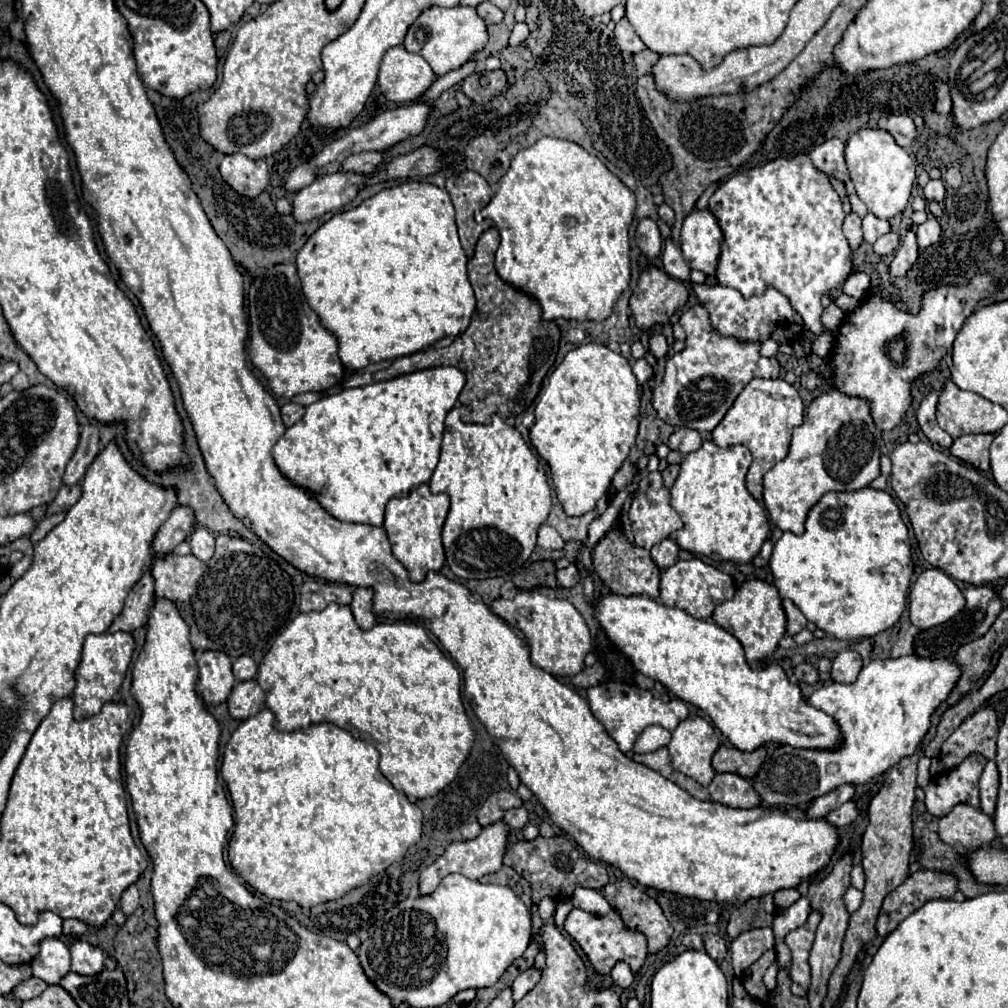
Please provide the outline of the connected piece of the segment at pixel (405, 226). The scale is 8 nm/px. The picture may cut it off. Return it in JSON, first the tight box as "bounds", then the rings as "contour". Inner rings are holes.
{"bounds":[296,181,476,369],"contour":[[[406,181],[398,187],[390,187],[390,189],[382,189],[380,193],[376,193],[374,197],[362,201],[362,205],[338,213],[334,215],[330,221],[326,221],[324,225],[320,225],[314,235],[308,239],[308,243],[300,249],[300,255],[296,257],[296,269],[298,269],[298,277],[300,277],[300,285],[302,285],[302,293],[308,301],[308,305],[312,307],[312,311],[318,315],[320,323],[324,329],[328,329],[336,339],[338,339],[338,355],[342,359],[342,365],[346,369],[362,369],[368,363],[378,363],[384,359],[396,359],[396,357],[404,357],[404,355],[412,355],[416,351],[422,351],[426,347],[430,347],[432,343],[436,343],[442,337],[448,335],[460,335],[468,323],[470,317],[474,313],[476,307],[476,299],[474,299],[474,291],[470,287],[468,275],[466,275],[466,253],[458,241],[458,233],[456,233],[456,221],[454,221],[454,207],[450,201],[448,191],[432,185],[432,183],[418,183],[418,181]]]}

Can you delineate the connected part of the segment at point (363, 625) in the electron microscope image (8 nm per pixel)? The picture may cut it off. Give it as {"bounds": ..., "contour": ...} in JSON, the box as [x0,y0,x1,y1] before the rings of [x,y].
{"bounds":[350,589,376,629],"contour":[[[354,589],[350,609],[354,613],[354,619],[360,629],[372,629],[376,625],[374,613],[372,613],[372,589]]]}

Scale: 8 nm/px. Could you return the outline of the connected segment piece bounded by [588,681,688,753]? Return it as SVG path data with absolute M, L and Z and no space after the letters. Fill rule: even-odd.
M606 681L596 687L588 689L588 703L594 713L594 717L606 727L608 735L618 743L618 747L628 753L638 735L644 731L648 725L660 725L668 731L674 731L680 721L688 717L688 707L680 699L672 699L670 703L662 703L658 697L654 697L650 691L644 691L636 685L626 685L626 683L616 683L616 681Z

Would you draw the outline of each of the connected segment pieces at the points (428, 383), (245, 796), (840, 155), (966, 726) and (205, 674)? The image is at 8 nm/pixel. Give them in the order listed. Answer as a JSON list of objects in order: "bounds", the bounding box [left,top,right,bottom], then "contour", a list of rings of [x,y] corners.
[{"bounds":[274,367,466,525],"contour":[[[432,367],[390,381],[342,389],[340,393],[328,395],[306,407],[304,417],[286,429],[274,445],[274,463],[292,485],[310,491],[338,521],[382,525],[384,507],[392,497],[408,495],[408,491],[430,481],[440,457],[444,417],[456,405],[464,383],[466,379],[460,369]]]},{"bounds":[222,709,422,909],"contour":[[[262,709],[260,713],[256,713],[254,717],[242,721],[238,725],[238,729],[232,733],[226,749],[224,749],[224,757],[222,757],[222,779],[226,781],[226,787],[230,791],[232,797],[232,805],[234,805],[234,815],[236,815],[236,829],[230,837],[228,843],[228,859],[230,865],[234,867],[234,871],[238,871],[238,875],[258,893],[266,895],[268,899],[278,899],[278,901],[296,901],[300,907],[308,909],[312,905],[320,905],[332,899],[340,899],[342,895],[346,895],[350,889],[364,885],[366,881],[370,881],[374,875],[386,871],[394,861],[400,861],[404,857],[404,853],[408,851],[410,845],[420,841],[420,833],[422,833],[422,811],[408,801],[408,797],[404,793],[398,793],[392,783],[380,773],[378,769],[378,759],[380,753],[378,749],[362,739],[354,739],[348,731],[330,725],[330,723],[318,723],[312,725],[308,729],[300,729],[300,731],[292,731],[292,733],[282,733],[274,729],[274,713],[270,709]]]},{"bounds":[810,139,848,181],"contour":[[[828,139],[826,143],[818,145],[810,151],[812,165],[826,173],[828,177],[836,177],[838,181],[848,179],[848,169],[844,161],[844,143],[840,139]]]},{"bounds":[940,707,998,769],"contour":[[[990,707],[978,709],[942,743],[940,761],[944,769],[954,769],[972,753],[982,753],[986,759],[994,759],[996,739],[998,739],[996,711]]]},{"bounds":[198,651,236,703],"contour":[[[200,651],[198,667],[198,693],[202,695],[202,699],[206,703],[226,701],[232,687],[236,685],[236,677],[232,673],[232,659],[222,651]]]}]

